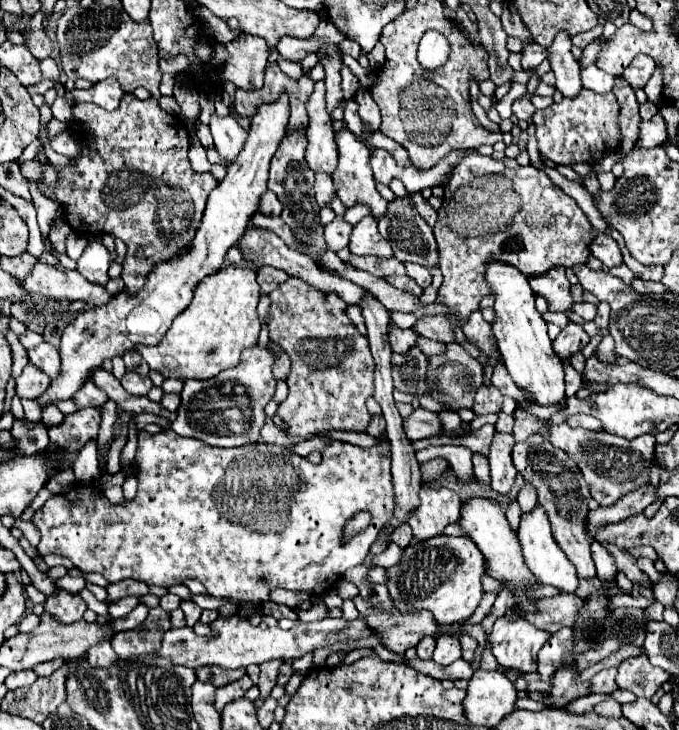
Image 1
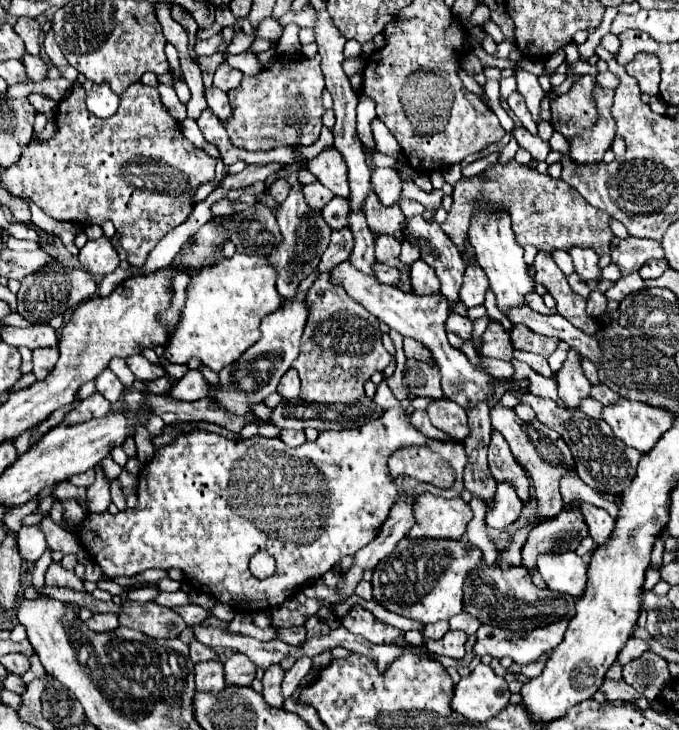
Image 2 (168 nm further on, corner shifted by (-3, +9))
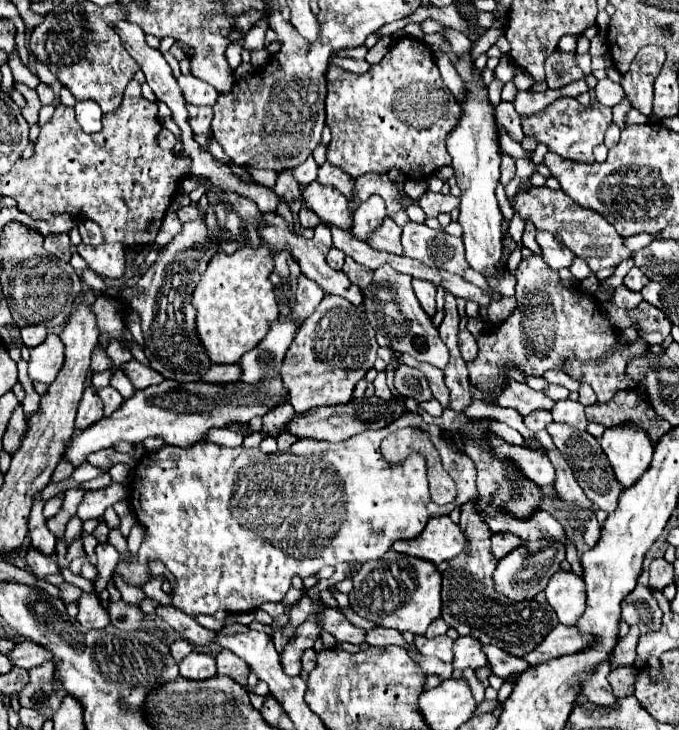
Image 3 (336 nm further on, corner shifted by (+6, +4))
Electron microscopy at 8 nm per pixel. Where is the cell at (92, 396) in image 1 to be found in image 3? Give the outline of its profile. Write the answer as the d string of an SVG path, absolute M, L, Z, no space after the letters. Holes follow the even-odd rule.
M103 387L97 393L105 403L105 415L111 415L111 411L115 411L115 407L119 407L119 403L123 403L123 397L113 387Z

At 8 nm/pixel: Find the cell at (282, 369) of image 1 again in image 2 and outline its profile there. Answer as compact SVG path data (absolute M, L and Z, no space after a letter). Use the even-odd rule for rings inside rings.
M290 368L288 374L284 374L284 378L280 380L278 394L282 394L282 398L296 398L300 394L300 380L294 368Z

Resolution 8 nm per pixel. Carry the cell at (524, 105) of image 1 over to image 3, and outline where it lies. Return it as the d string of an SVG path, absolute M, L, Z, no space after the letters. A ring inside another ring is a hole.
M501 101L495 109L495 115L497 115L497 123L509 133L511 139L515 141L521 141L525 135L523 135L523 129L521 129L521 117L519 113L515 111L513 103L505 103Z

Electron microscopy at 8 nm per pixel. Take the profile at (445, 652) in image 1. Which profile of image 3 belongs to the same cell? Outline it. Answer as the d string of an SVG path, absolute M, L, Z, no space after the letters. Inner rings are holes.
M439 635L439 637L433 637L433 639L427 639L427 637L415 637L415 645L417 645L417 651L421 655L433 655L441 661L451 661L453 659L453 639L449 639L447 635Z

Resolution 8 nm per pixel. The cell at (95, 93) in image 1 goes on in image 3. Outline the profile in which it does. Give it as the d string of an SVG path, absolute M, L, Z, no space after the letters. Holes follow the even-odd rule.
M81 101L75 105L75 117L77 117L77 123L81 125L81 129L85 133L95 133L101 129L101 109L97 107L97 103L93 101Z

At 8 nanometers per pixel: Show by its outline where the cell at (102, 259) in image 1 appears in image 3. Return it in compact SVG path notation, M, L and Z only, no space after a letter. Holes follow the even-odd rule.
M101 243L97 247L79 245L79 255L89 263L89 269L107 279L119 279L125 273L125 253L123 243Z

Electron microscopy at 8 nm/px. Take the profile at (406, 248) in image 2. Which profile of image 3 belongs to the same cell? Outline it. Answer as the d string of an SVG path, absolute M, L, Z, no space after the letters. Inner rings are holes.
M409 221L403 227L403 249L405 257L417 259L429 267L439 267L451 273L457 273L465 281L493 293L487 287L487 281L477 271L471 271L469 263L465 261L463 241L461 237L449 235L445 229L429 229L427 225L419 225Z

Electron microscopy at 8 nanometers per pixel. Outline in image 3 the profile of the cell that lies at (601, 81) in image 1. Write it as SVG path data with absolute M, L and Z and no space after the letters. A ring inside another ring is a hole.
M603 79L603 81L599 81L597 87L595 87L595 97L597 97L597 101L599 101L601 105L605 105L605 107L615 107L615 105L619 105L619 103L623 101L625 93L623 93L623 87L621 87L619 83L613 83L613 81L609 81L609 79Z

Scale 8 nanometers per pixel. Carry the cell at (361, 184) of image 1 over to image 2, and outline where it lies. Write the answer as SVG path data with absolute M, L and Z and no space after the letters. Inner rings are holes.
M372 190L372 194L368 194L368 198L364 200L364 216L374 234L392 234L394 238L402 240L404 214L398 202L394 202L392 206L384 206Z

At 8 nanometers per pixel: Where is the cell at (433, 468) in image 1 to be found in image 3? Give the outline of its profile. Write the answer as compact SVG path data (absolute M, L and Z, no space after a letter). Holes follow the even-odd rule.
M415 413L397 419L389 427L365 431L341 443L297 439L297 443L293 443L285 453L273 455L245 447L227 449L215 443L197 443L191 449L165 445L159 451L145 453L139 465L133 473L131 503L135 507L137 521L145 527L145 541L131 563L119 561L115 573L139 587L149 581L147 561L161 559L175 577L171 605L191 617L201 613L213 615L219 609L227 613L255 611L261 603L281 601L295 575L305 579L325 565L381 559L395 541L415 539L431 517L449 515L455 507L461 507L467 499L475 499L477 495L477 471L473 461L449 447L441 427L427 425L423 417ZM399 427L419 427L433 437L433 443L445 459L445 465L449 467L447 471L459 489L453 503L441 506L431 501L423 455L409 455L399 465L391 465L383 459L379 443Z

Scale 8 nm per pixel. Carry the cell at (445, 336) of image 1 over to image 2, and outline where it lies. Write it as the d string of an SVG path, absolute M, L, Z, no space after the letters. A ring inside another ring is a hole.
M448 314L448 320L446 320L446 332L454 332L458 334L460 338L468 340L470 338L470 332L472 332L472 320L466 318L466 316L460 316L460 314Z

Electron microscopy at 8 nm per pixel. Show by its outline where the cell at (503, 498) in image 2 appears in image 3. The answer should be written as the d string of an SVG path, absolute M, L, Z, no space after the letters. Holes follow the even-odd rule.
M499 533L491 537L491 555L495 555L495 559L503 559L503 555L511 553L515 547L519 547L519 543L523 543L517 535L513 533Z

